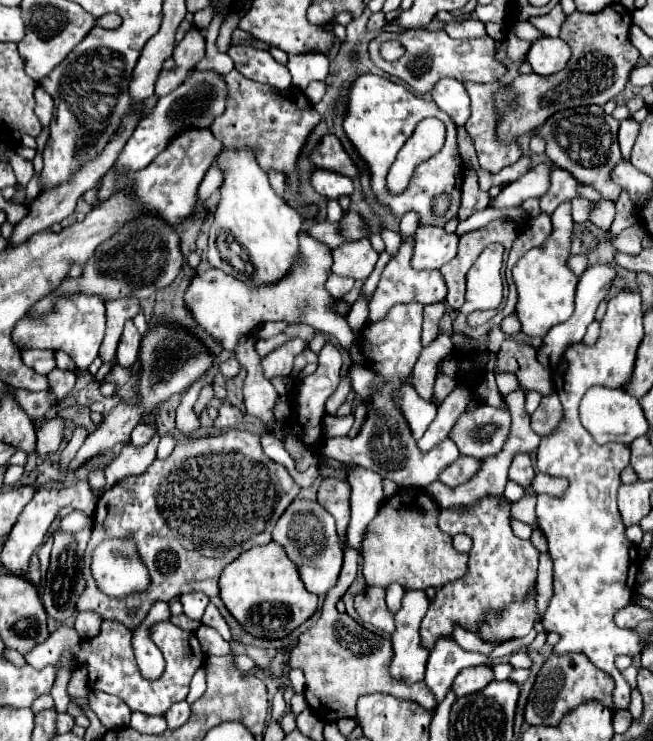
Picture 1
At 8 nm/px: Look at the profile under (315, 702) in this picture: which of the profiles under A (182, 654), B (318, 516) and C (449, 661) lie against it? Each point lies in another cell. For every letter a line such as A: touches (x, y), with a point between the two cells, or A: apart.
A: apart
B: touches (341, 567)
C: touches (430, 691)

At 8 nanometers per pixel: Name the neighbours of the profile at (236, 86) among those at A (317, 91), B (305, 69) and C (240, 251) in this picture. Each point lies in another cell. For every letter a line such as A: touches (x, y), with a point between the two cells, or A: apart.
A: touches (307, 99)
B: touches (297, 88)
C: touches (251, 152)

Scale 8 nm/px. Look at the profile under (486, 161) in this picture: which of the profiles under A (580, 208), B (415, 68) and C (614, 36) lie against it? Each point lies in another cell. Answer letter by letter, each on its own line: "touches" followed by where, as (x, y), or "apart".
A: apart
B: touches (480, 83)
C: touches (499, 135)

